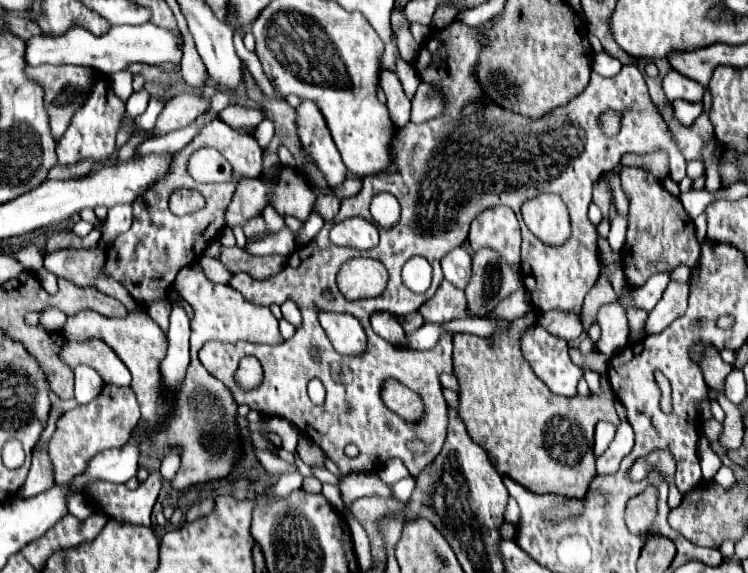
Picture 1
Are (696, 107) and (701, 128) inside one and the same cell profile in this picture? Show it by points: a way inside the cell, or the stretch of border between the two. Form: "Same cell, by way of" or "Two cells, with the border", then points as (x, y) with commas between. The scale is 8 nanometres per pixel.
Two cells, with the border (671, 102), (677, 120), (680, 120), (681, 124), (684, 125), (693, 124), (698, 115), (703, 113), (703, 110)

